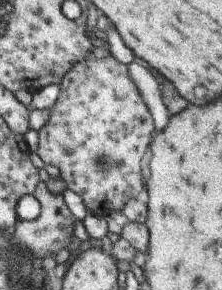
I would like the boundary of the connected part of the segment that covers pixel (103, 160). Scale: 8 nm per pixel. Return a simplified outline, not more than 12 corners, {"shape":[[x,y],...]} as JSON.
{"shape":[[112,53],[64,78],[38,155],[90,213],[143,192],[153,118]]}

